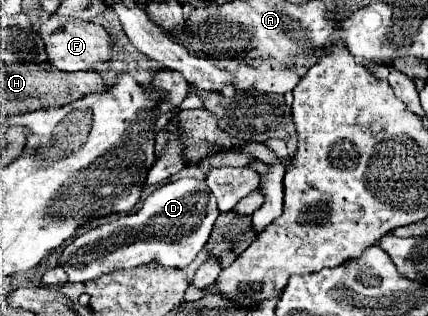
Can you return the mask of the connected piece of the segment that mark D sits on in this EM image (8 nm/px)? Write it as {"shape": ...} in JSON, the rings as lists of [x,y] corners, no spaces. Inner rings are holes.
{"shape":[[[177,179],[155,189],[143,201],[139,211],[115,217],[109,223],[93,227],[75,237],[73,243],[63,249],[59,265],[69,275],[71,283],[87,283],[103,273],[141,267],[147,263],[183,269],[205,247],[217,215],[219,209],[215,205],[215,197],[207,193],[205,181]]]}

